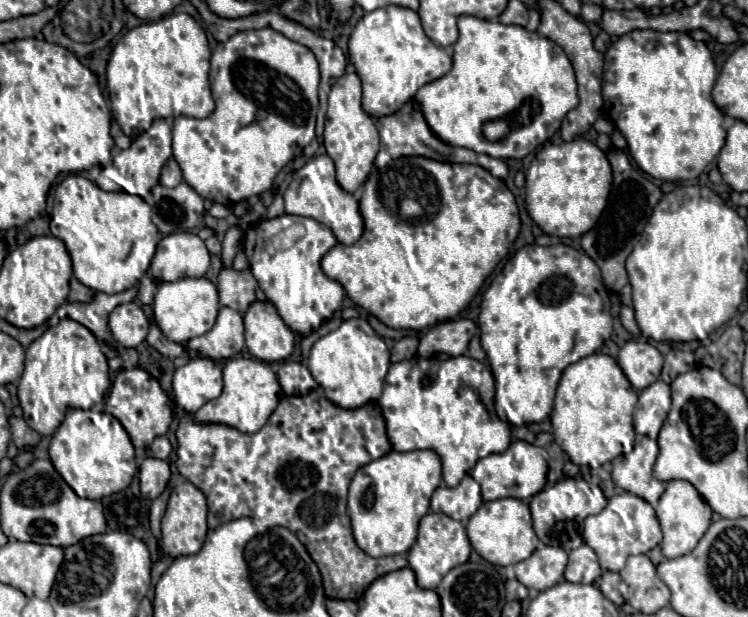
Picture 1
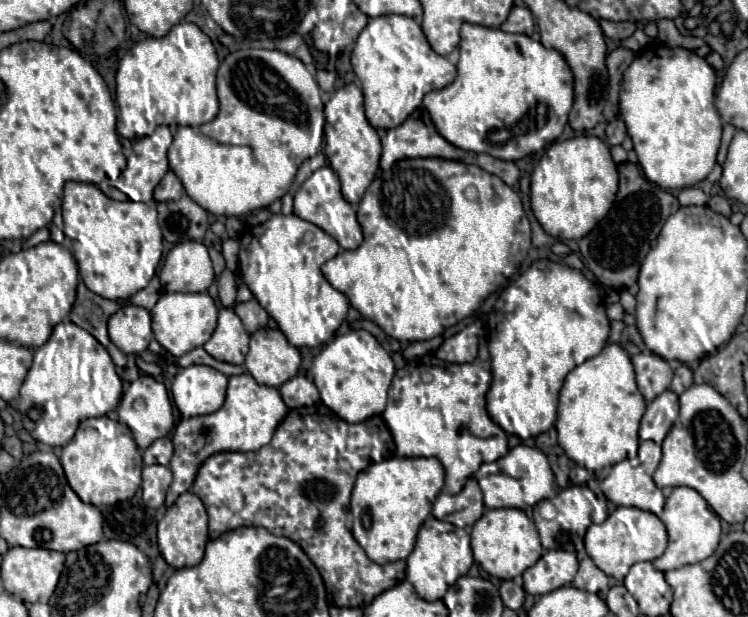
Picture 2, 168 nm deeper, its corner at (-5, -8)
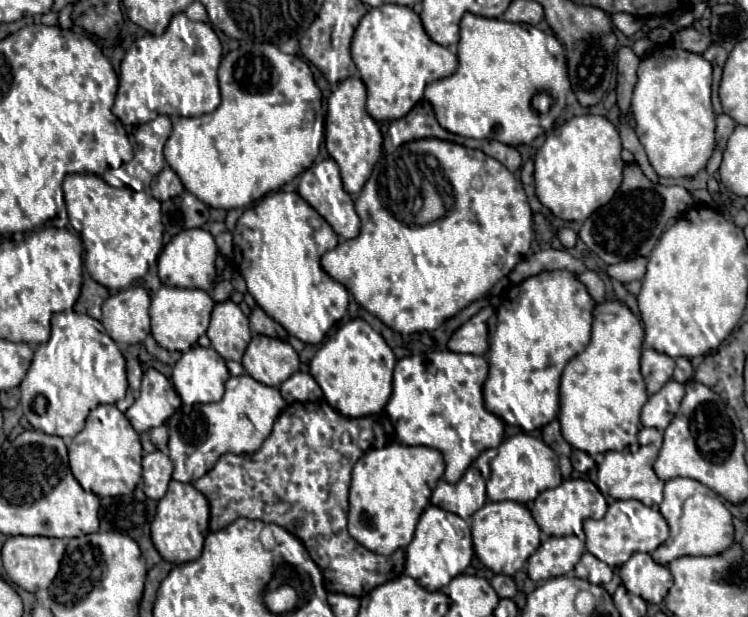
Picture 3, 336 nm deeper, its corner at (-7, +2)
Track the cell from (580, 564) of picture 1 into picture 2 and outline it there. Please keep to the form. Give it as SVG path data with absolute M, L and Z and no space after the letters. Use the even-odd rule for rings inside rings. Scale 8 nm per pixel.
M585 558L579 564L579 572L573 580L573 586L587 590L587 592L607 592L609 590L609 578L593 564L591 558Z

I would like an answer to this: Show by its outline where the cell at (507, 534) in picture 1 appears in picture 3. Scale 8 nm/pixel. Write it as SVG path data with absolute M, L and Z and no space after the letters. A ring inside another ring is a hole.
M487 502L471 516L471 534L473 534L473 548L477 558L495 574L513 576L525 560L539 548L541 544L541 530L533 520L531 512L519 502Z

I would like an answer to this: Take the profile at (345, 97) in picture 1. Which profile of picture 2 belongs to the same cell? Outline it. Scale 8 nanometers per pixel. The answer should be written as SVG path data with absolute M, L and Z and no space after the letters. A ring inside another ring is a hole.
M345 84L335 90L333 98L325 104L325 156L329 158L331 168L341 180L341 192L351 204L359 204L361 196L369 188L379 168L381 142L375 128L367 122L363 110L363 92L355 84Z

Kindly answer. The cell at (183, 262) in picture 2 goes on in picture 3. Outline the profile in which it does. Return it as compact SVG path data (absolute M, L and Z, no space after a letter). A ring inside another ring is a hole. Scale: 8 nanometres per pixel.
M183 230L177 236L171 238L169 244L165 244L163 252L159 254L159 278L167 286L179 286L179 288L199 288L205 292L211 292L213 280L215 280L215 258L217 258L217 246L215 238L203 230Z

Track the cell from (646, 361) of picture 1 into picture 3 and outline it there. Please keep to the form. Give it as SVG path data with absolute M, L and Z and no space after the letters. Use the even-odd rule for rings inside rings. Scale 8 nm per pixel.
M651 348L643 350L641 356L641 372L647 384L647 394L655 394L667 380L671 380L675 368L675 360L667 358L665 354L659 354Z

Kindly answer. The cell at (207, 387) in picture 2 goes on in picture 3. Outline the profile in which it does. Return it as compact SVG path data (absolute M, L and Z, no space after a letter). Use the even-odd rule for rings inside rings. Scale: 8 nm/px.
M195 344L173 366L171 380L185 404L219 402L223 386L229 380L229 370L213 348Z

